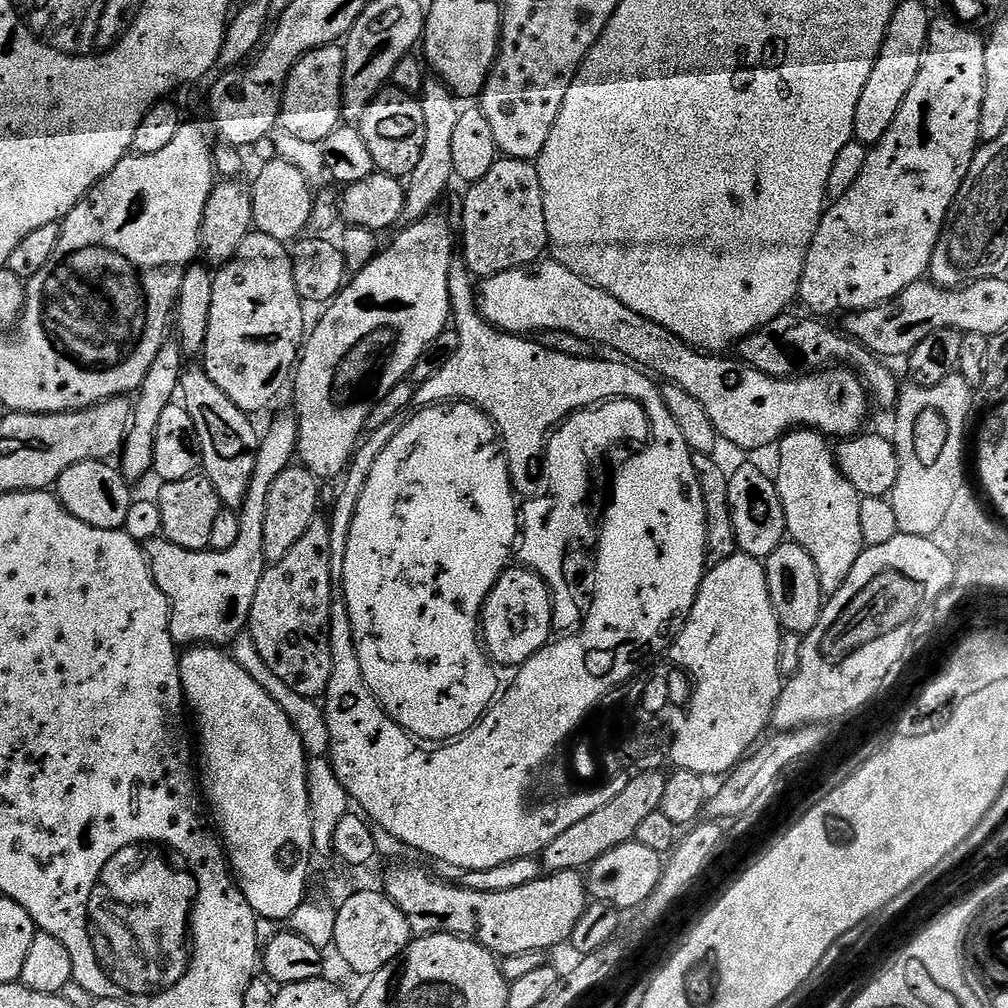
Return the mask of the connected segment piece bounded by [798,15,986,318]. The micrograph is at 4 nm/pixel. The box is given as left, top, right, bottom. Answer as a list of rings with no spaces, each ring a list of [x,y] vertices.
[[[937,15],[933,19],[918,78],[914,78],[906,102],[902,102],[894,122],[890,122],[890,130],[882,134],[877,144],[871,145],[858,182],[842,198],[832,200],[820,219],[814,242],[806,254],[798,297],[799,303],[804,303],[809,308],[805,309],[817,317],[839,317],[884,304],[911,284],[921,283],[932,267],[932,255],[940,231],[948,221],[948,211],[982,143],[980,119],[982,98],[986,94],[985,37],[971,32],[967,23],[949,16]]]

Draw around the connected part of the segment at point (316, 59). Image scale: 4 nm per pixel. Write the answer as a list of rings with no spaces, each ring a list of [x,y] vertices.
[[[339,43],[316,48],[296,63],[284,84],[284,97],[280,103],[279,127],[304,142],[323,145],[333,130],[342,124],[342,74],[344,49]]]

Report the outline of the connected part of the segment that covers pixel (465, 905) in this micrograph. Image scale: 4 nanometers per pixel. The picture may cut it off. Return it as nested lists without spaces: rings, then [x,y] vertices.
[[[397,863],[384,876],[382,891],[389,900],[406,914],[408,925],[416,936],[429,936],[432,932],[441,932],[451,936],[464,936],[476,940],[484,948],[490,949],[497,957],[510,954],[522,954],[526,950],[553,950],[560,943],[571,941],[574,926],[578,918],[587,910],[590,903],[588,886],[580,872],[554,872],[541,875],[540,879],[530,882],[530,886],[521,886],[519,890],[502,890],[502,894],[490,894],[478,890],[466,890],[455,883],[447,884],[436,876],[428,876],[427,867],[413,867],[411,864]]]

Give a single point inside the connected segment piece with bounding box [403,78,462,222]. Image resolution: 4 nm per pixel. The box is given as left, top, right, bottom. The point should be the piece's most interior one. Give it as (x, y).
(425, 186)

